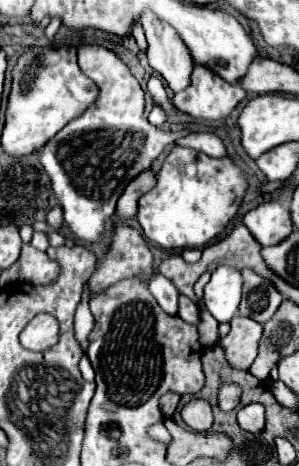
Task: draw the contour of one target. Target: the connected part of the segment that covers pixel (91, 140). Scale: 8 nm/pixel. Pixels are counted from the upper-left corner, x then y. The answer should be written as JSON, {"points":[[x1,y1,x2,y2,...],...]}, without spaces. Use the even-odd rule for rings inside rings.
{"points":[[78,47,78,65,82,72,92,78,93,83,99,87,97,101,89,105,89,109,79,115,77,119,69,121,49,143,45,143,39,151,39,161,43,169,47,171,51,179,51,189,63,209,63,217,71,233,85,241,85,243,99,243,103,241,105,233,105,223,113,217,115,213,115,203,123,189,127,187,129,179,139,175,141,171,149,169,151,163,163,153,167,145,174,144,179,137,189,135,190,132,183,129,178,132,163,131,153,127,143,111,145,111,145,99,143,99,143,89,139,87,137,79,129,73,129,67,117,59,111,51,105,47]]}

